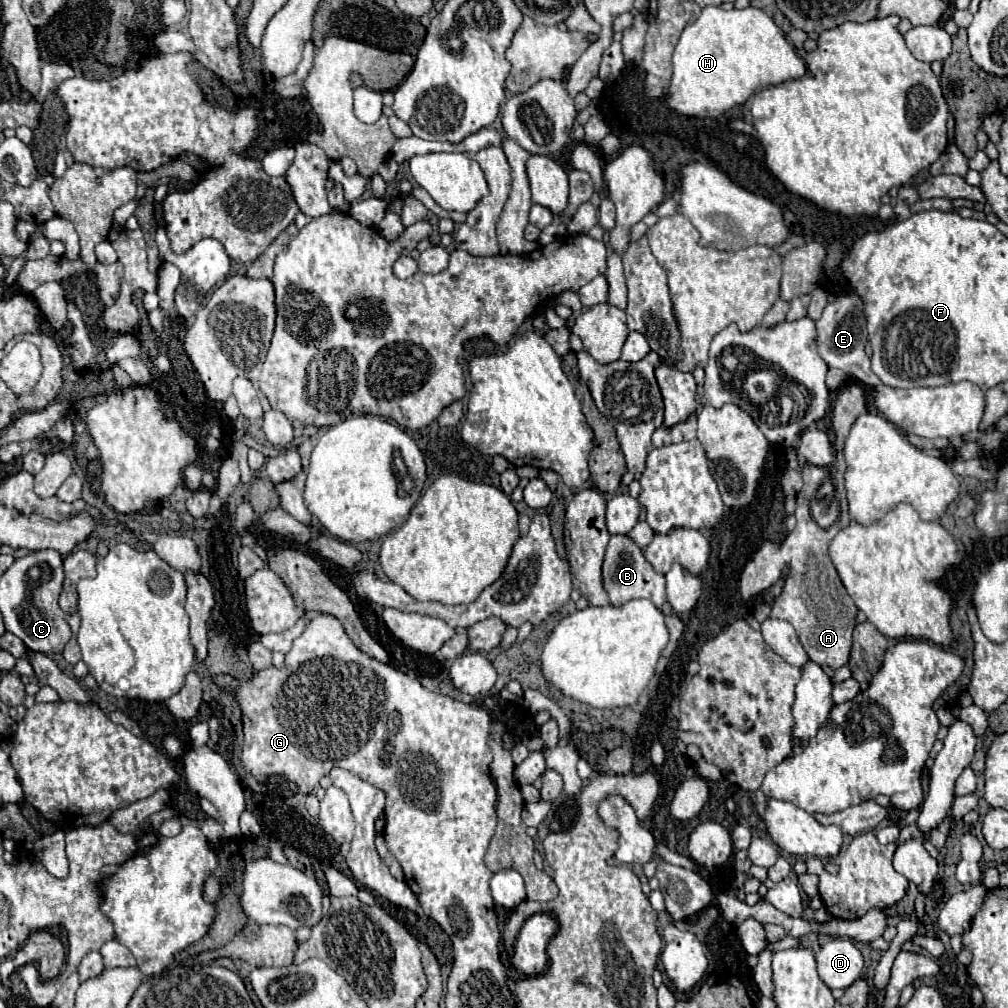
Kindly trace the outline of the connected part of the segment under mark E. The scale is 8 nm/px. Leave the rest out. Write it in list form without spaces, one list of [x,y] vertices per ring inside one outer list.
[[[855,293],[841,295],[833,303],[829,303],[821,319],[815,323],[815,331],[817,331],[817,337],[815,337],[817,351],[821,359],[827,363],[827,367],[843,369],[849,377],[857,379],[865,387],[875,387],[881,383],[877,375],[871,371],[869,357],[865,355],[867,329],[865,329],[865,319],[863,319],[863,303]]]

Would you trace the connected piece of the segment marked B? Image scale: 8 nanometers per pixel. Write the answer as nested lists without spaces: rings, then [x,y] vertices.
[[[611,535],[603,561],[603,587],[609,595],[611,605],[627,603],[631,599],[651,599],[657,607],[665,603],[665,575],[657,573],[645,559],[641,547],[629,535]]]

